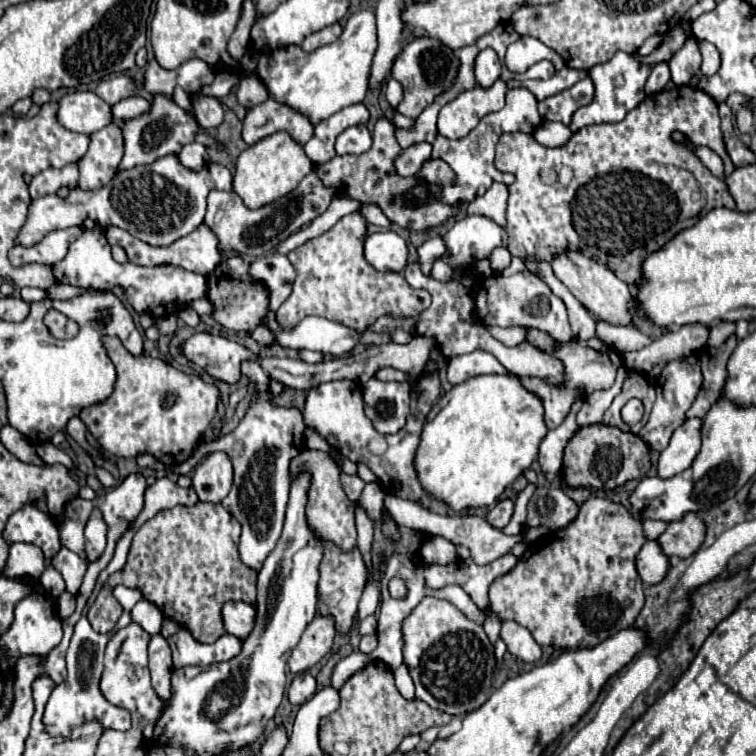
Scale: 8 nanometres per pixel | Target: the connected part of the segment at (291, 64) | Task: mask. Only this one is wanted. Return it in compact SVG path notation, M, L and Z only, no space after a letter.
M358 11L350 15L338 41L316 49L314 53L302 53L296 61L296 45L288 45L270 53L264 53L258 61L256 75L268 87L270 95L294 107L296 111L310 117L316 125L322 119L328 119L336 111L362 103L368 93L368 75L372 59L376 53L376 17L374 11Z

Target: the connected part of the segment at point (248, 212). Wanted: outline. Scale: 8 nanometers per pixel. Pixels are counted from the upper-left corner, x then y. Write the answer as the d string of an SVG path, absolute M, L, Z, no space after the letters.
M316 171L306 175L290 195L276 199L274 203L260 207L260 209L248 209L242 203L242 199L238 199L238 195L234 195L234 191L228 191L228 193L212 191L208 195L208 213L204 217L204 223L218 235L220 249L224 253L234 249L240 255L264 257L268 253L274 253L276 247L284 239L288 239L290 235L300 231L300 227L310 225L318 215L322 215L336 195L338 195L338 189L326 187L318 179Z

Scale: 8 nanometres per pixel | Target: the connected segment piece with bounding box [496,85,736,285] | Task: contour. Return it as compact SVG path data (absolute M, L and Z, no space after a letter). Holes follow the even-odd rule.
M688 85L676 87L674 91L660 91L648 95L634 111L620 123L590 125L572 135L564 147L548 149L534 141L532 135L522 131L506 133L500 137L496 147L496 169L502 173L514 173L516 181L508 187L508 209L506 209L506 231L508 249L514 257L522 259L546 259L550 261L556 253L566 249L578 249L590 259L606 265L616 263L616 277L624 283L640 281L640 263L652 251L660 249L678 231L694 225L700 213L714 207L736 209L736 203L726 187L726 179L718 179L702 165L696 157L698 147L708 147L724 161L724 175L732 175L734 165L726 155L722 143L718 105L702 89ZM680 131L686 143L676 143L672 133Z

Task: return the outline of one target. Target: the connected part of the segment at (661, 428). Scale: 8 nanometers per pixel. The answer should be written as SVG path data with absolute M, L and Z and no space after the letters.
M688 357L684 361L670 361L664 369L662 375L656 381L656 401L652 407L652 415L648 419L648 423L640 429L640 437L654 449L654 451L664 451L670 435L684 423L684 415L690 409L690 405L694 403L698 391L702 387L702 369L700 369L700 361L696 357Z

